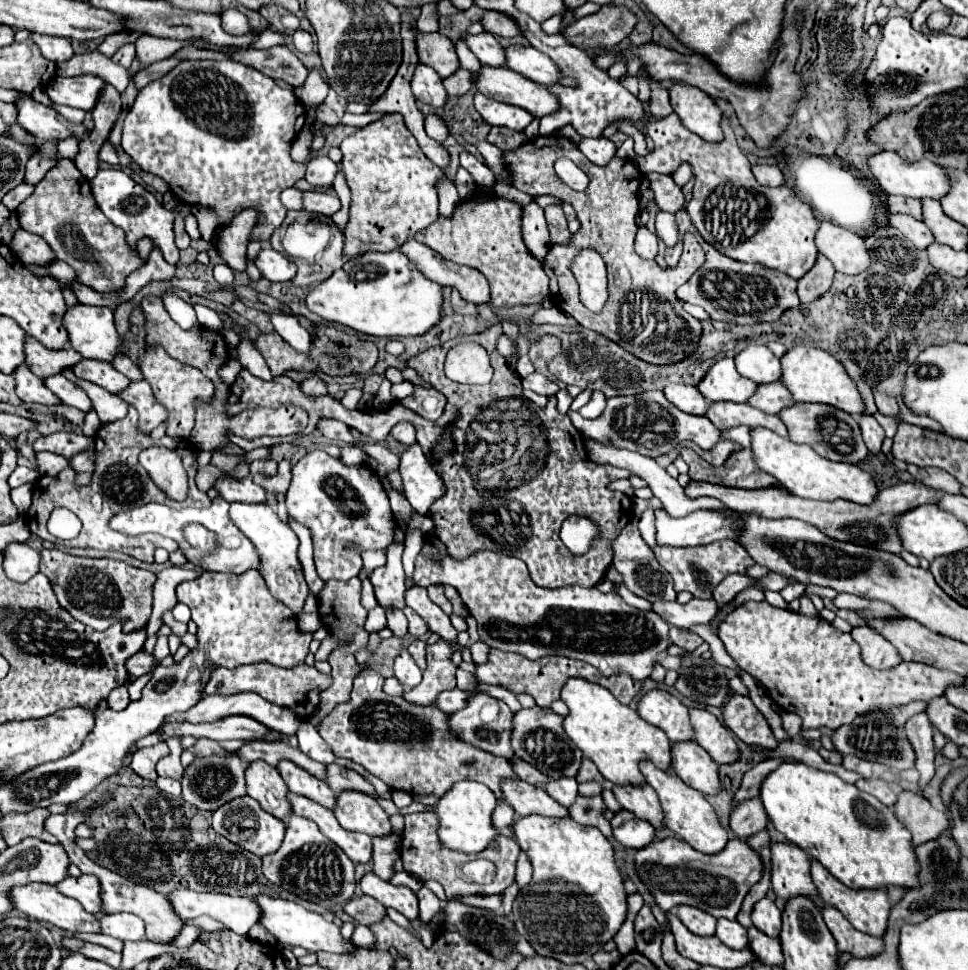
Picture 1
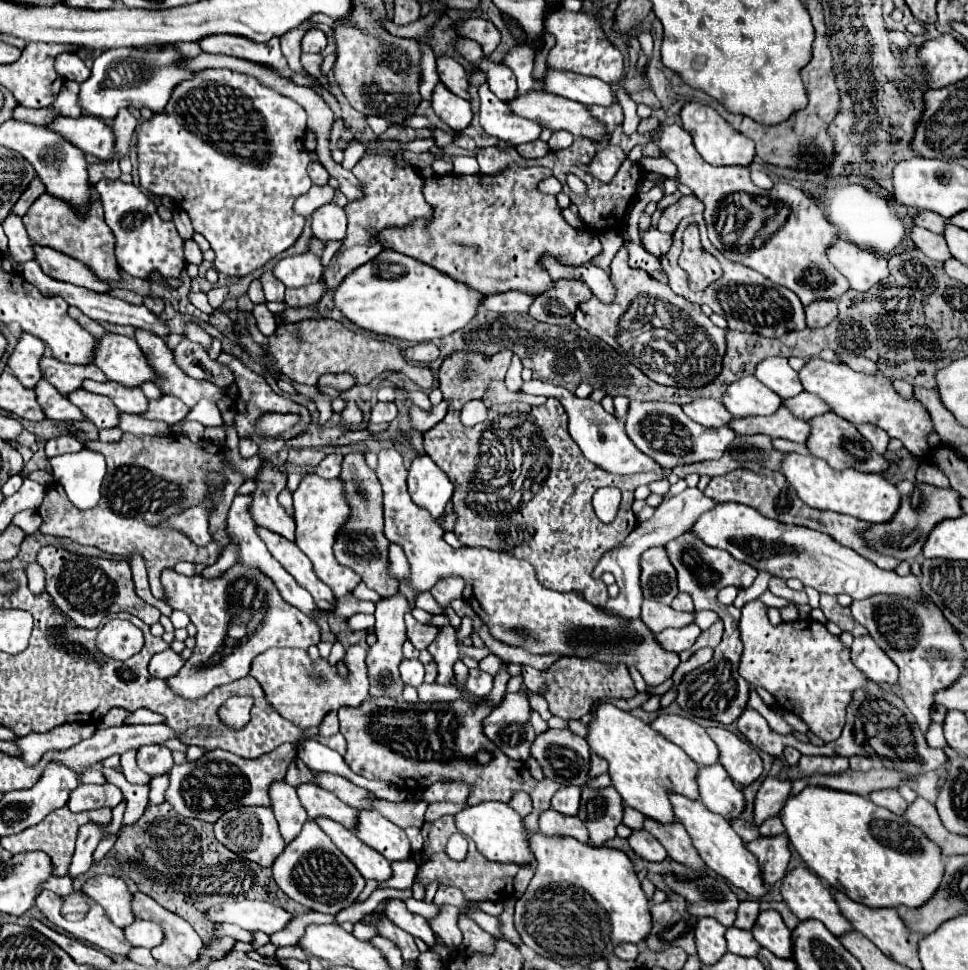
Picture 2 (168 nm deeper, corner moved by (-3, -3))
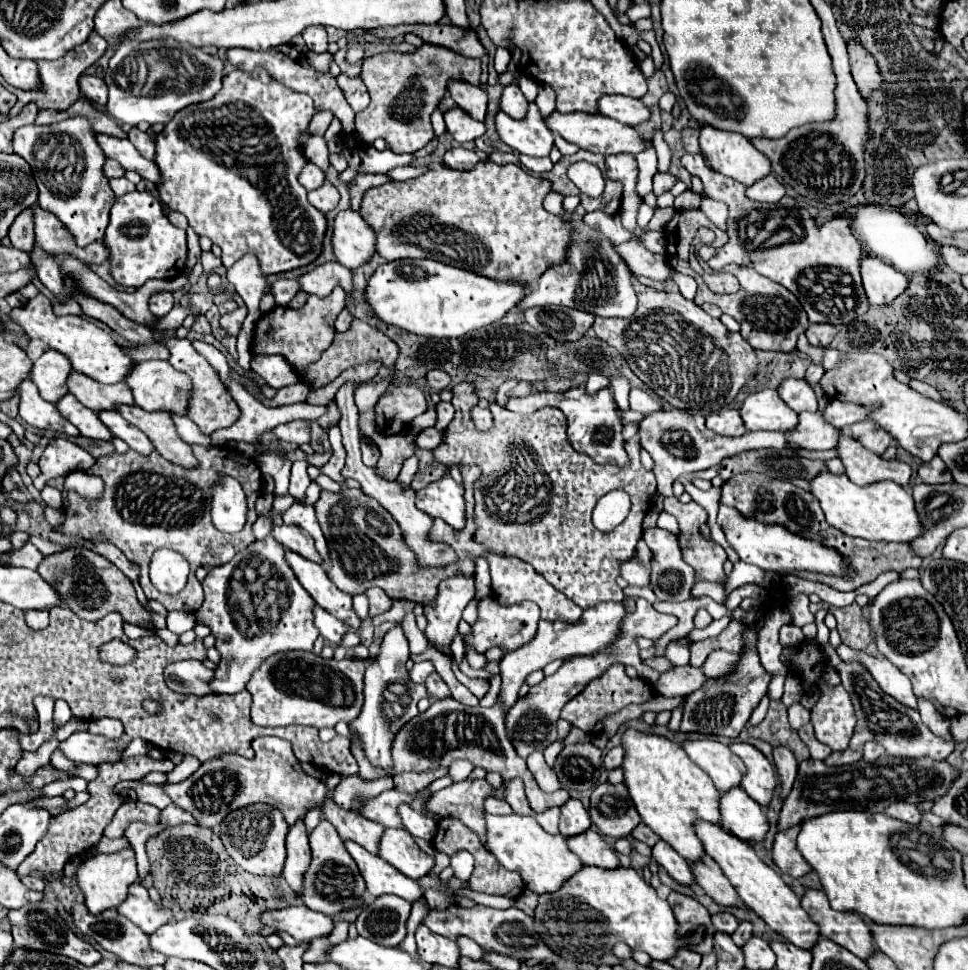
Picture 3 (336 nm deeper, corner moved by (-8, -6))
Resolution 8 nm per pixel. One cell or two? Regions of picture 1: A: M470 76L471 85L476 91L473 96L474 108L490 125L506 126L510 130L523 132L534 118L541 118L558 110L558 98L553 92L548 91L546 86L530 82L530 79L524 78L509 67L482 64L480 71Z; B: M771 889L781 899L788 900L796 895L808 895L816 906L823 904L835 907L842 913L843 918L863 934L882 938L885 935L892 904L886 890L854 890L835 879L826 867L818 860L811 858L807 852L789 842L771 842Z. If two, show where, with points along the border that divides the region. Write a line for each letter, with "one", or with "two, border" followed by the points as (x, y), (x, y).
A: two, border (476, 91), (480, 91), (498, 101), (519, 106), (535, 117)
B: two, border (811, 858), (809, 861), (810, 878), (823, 903)

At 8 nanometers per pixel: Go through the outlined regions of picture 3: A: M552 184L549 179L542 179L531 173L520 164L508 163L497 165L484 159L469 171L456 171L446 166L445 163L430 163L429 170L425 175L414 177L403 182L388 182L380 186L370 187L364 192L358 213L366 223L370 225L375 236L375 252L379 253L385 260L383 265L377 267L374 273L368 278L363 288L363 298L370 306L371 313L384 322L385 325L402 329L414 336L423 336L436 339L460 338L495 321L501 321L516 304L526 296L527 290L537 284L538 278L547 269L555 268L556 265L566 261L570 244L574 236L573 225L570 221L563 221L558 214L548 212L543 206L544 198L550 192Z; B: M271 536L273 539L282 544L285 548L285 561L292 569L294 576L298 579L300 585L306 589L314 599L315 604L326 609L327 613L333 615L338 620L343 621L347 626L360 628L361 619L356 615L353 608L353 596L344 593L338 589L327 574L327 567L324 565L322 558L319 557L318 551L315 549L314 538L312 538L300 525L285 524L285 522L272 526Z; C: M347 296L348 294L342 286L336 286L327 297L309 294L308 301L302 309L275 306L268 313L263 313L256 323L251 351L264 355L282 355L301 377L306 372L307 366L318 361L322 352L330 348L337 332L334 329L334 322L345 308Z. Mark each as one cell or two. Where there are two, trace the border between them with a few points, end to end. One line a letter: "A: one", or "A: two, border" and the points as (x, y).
A: two, border (385, 262), (398, 258), (432, 258), (469, 269), (492, 280), (514, 282), (528, 288)
B: two, border (285, 549), (290, 548), (309, 560), (323, 564)
C: one

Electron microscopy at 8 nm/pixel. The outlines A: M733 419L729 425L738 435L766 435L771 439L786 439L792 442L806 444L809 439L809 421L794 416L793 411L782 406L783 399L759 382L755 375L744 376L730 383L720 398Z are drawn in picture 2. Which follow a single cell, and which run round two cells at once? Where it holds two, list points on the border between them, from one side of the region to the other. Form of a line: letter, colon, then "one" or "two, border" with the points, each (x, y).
A: two, border (781, 404), (773, 413), (768, 415), (748, 415), (733, 419)

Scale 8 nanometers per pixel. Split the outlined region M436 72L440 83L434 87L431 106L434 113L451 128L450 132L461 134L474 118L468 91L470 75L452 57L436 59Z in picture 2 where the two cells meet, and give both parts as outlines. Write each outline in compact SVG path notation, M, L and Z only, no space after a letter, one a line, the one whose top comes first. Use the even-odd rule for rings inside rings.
M452 57L436 59L436 72L440 78L440 83L446 86L446 89L456 94L457 97L471 101L471 95L468 91L470 75L456 59Z
M437 83L432 94L431 106L434 113L443 120L452 133L462 133L471 125L474 118L470 101L457 97L446 89L442 83Z

